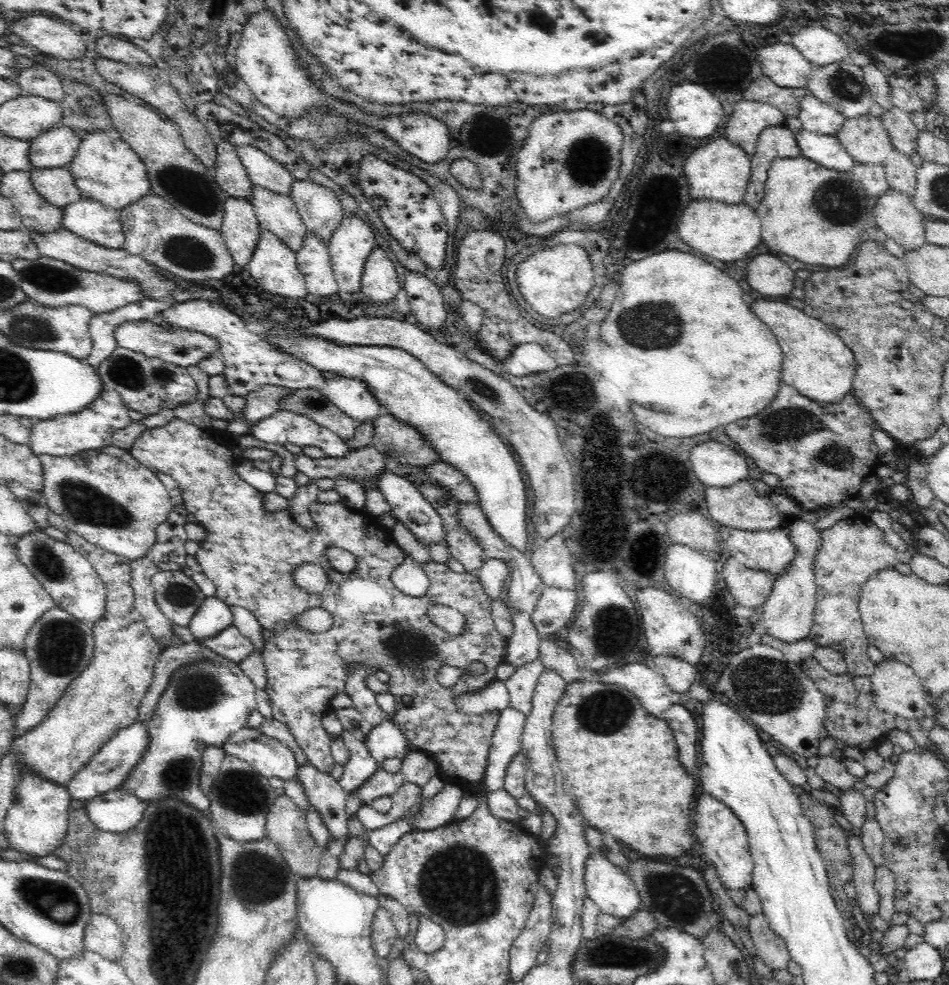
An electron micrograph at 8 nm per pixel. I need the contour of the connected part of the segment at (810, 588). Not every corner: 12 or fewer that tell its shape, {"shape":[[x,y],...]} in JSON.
{"shape":[[784,525],[796,554],[760,607],[767,634],[786,644],[808,636],[821,531]]}

